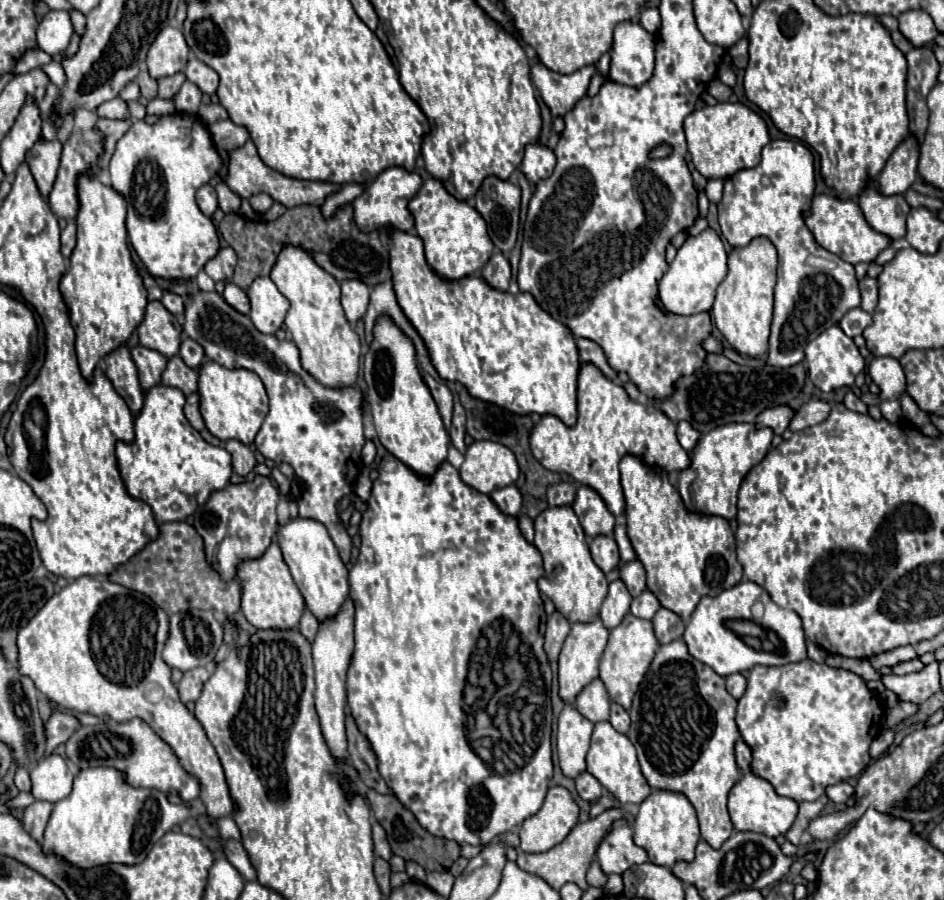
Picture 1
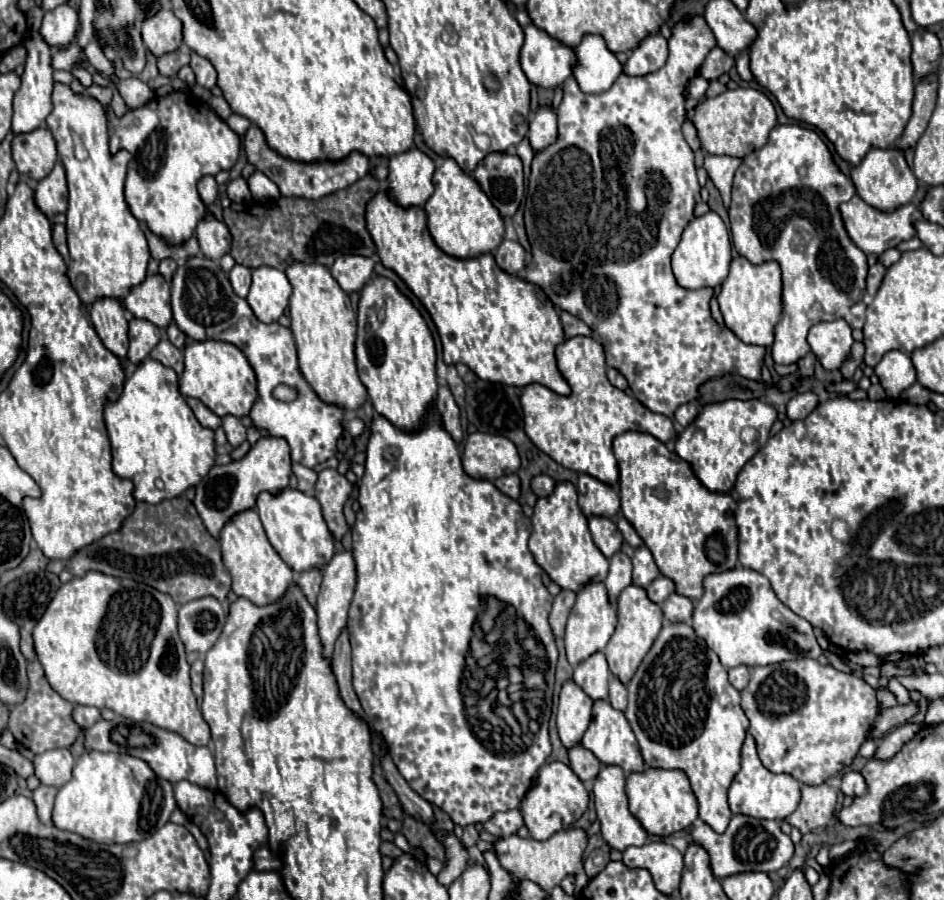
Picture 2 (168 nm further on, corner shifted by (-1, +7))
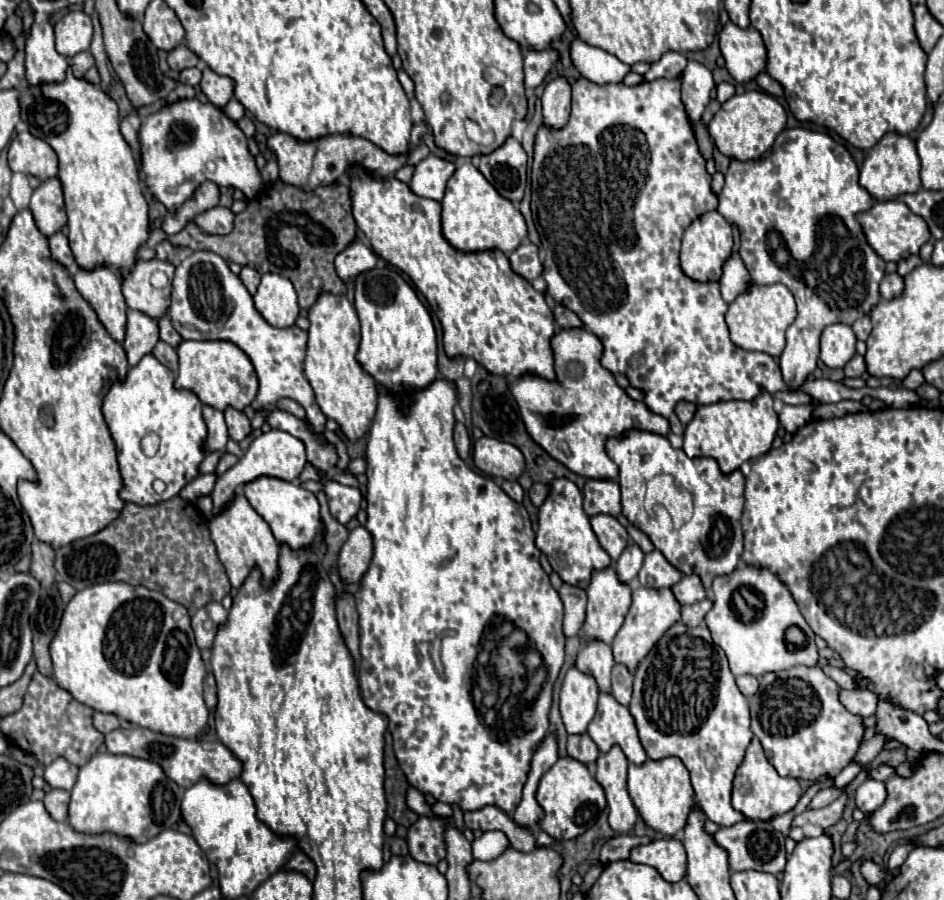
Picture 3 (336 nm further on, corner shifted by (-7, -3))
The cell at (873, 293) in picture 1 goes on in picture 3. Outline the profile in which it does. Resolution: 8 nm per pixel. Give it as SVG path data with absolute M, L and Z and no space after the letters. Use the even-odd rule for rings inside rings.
M889 273L883 277L881 285L879 285L879 293L881 299L893 299L903 291L903 277L897 273Z

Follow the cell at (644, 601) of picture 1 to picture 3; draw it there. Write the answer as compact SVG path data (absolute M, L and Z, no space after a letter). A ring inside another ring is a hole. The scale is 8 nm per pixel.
M691 575L691 577L683 577L679 583L675 583L671 587L675 599L679 601L679 605L689 605L689 603L695 603L695 601L701 601L707 597L703 585L699 583L699 577Z

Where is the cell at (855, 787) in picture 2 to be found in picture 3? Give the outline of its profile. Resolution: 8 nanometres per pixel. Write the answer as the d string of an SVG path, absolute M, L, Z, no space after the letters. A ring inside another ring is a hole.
M873 779L863 781L863 783L857 787L857 791L855 791L855 803L857 803L857 807L859 807L863 813L875 811L879 805L883 805L885 797L887 797L885 783L873 781Z

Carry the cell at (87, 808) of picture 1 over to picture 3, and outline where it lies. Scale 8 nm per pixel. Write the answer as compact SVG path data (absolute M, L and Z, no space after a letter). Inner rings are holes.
M97 753L79 769L77 783L71 789L71 801L69 801L69 825L79 833L115 833L119 837L127 837L133 843L147 843L161 831L173 829L177 821L181 819L181 797L183 787L175 785L159 765L153 761L143 761L137 757L115 757L111 753Z

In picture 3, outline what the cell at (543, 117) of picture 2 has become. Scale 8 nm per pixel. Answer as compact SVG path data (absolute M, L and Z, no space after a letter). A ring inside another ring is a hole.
M559 77L545 85L543 101L543 125L549 129L563 129L569 121L569 107L571 107L571 87L567 79Z

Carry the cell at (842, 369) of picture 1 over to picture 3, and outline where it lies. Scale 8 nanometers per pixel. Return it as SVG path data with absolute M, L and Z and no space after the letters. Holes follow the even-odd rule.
M833 323L821 333L821 361L829 369L845 367L845 363L855 355L855 333L849 325Z

